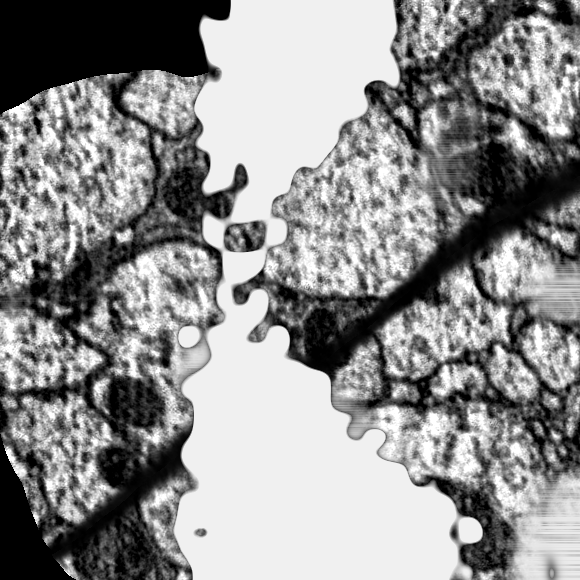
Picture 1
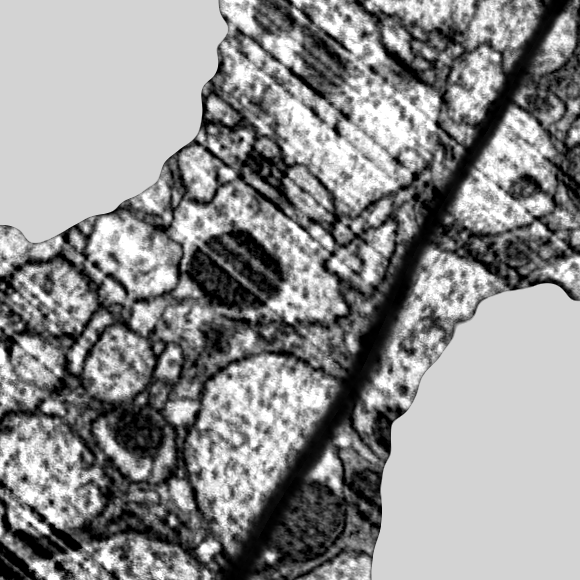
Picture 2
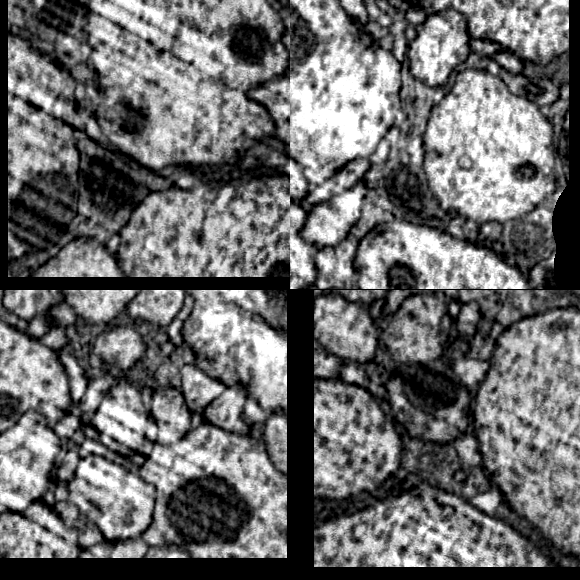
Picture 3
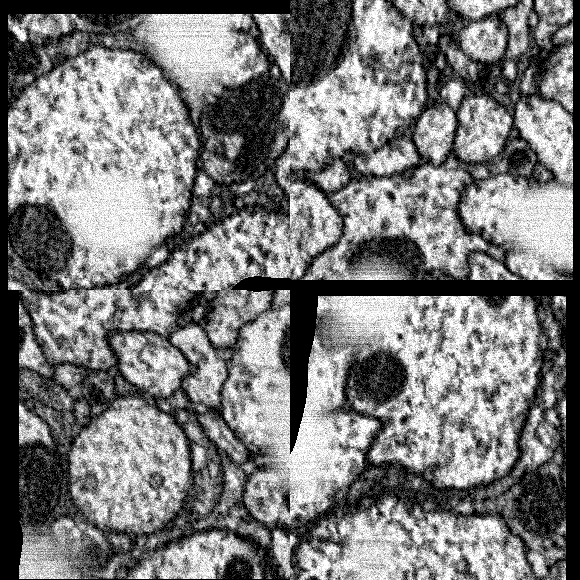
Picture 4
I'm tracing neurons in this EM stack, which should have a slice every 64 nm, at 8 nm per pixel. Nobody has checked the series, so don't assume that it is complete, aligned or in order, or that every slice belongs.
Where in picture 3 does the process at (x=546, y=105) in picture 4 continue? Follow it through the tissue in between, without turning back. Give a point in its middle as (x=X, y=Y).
(x=14, y=472)

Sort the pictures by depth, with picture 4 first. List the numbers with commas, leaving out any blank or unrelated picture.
4, 1, 3, 2

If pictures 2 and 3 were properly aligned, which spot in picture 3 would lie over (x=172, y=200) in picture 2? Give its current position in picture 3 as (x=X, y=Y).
(x=147, y=442)

